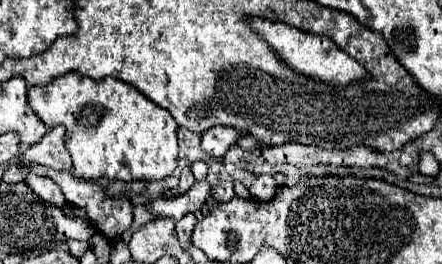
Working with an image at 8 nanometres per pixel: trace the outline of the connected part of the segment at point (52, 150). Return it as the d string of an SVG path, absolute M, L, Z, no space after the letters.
M53 127L35 147L29 147L21 155L21 161L39 163L55 171L71 171L71 157L65 149L63 137L65 137L65 127Z

